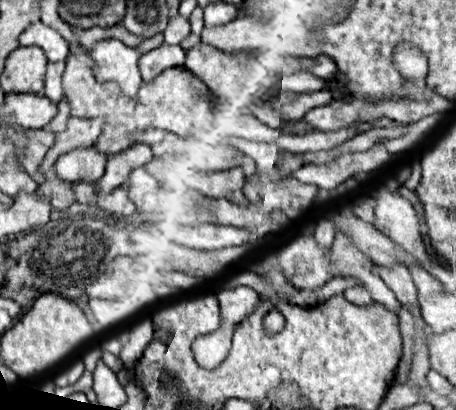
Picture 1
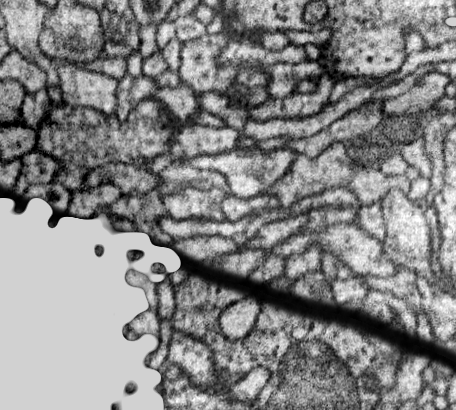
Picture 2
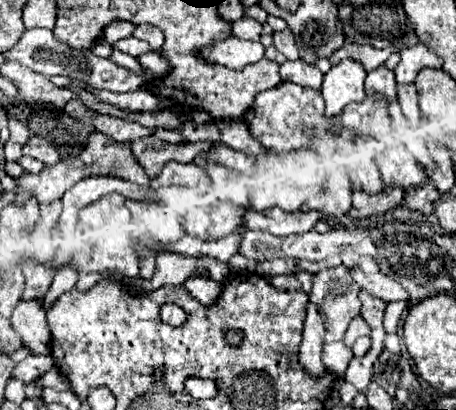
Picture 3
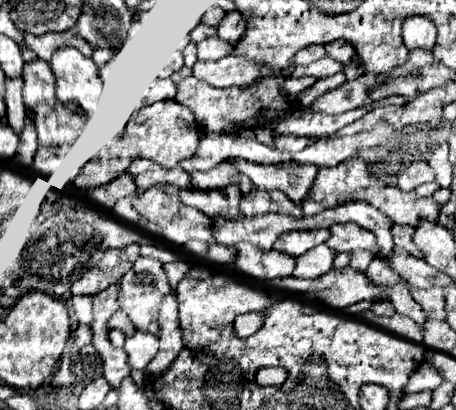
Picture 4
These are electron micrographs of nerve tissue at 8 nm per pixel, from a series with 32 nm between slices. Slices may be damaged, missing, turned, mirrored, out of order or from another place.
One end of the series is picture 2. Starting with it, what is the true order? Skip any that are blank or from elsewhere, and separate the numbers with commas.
2, 1, 4, 3

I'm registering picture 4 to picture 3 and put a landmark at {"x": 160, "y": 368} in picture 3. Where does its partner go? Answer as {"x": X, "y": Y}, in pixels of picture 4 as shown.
{"x": 316, "y": 357}

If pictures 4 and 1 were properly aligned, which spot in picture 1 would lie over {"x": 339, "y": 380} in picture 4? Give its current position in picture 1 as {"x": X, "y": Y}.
{"x": 313, "y": 406}

